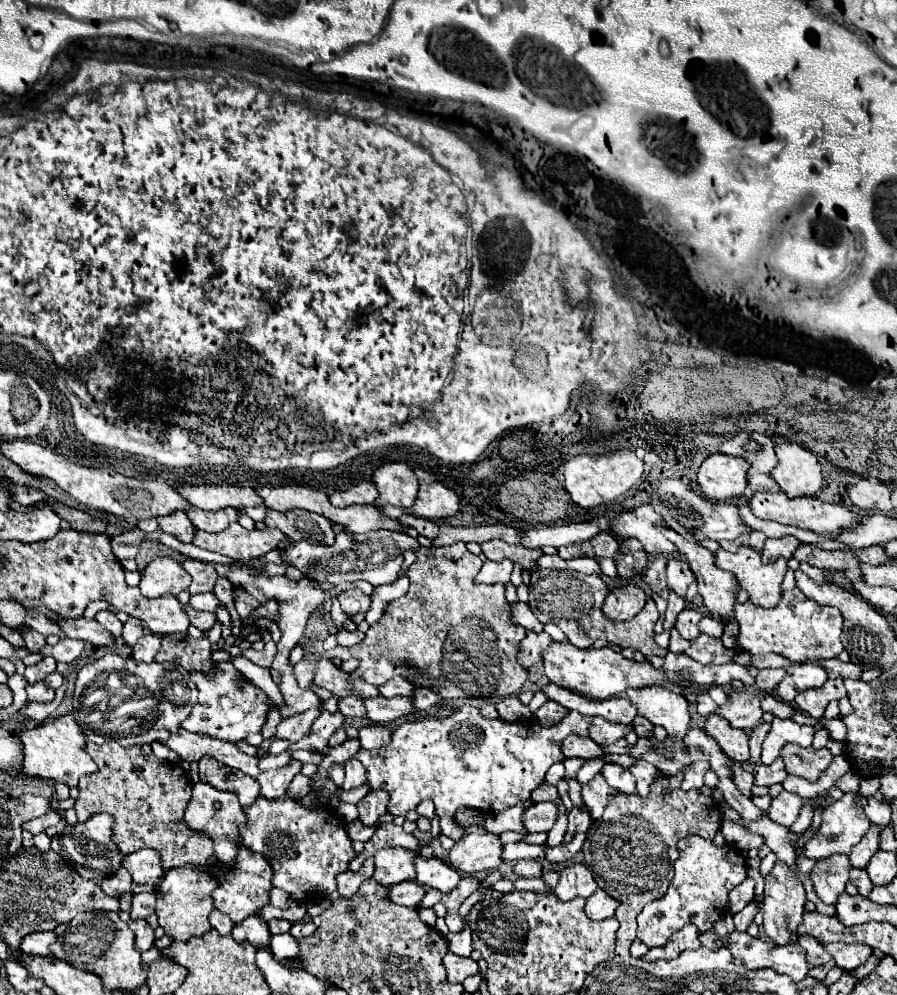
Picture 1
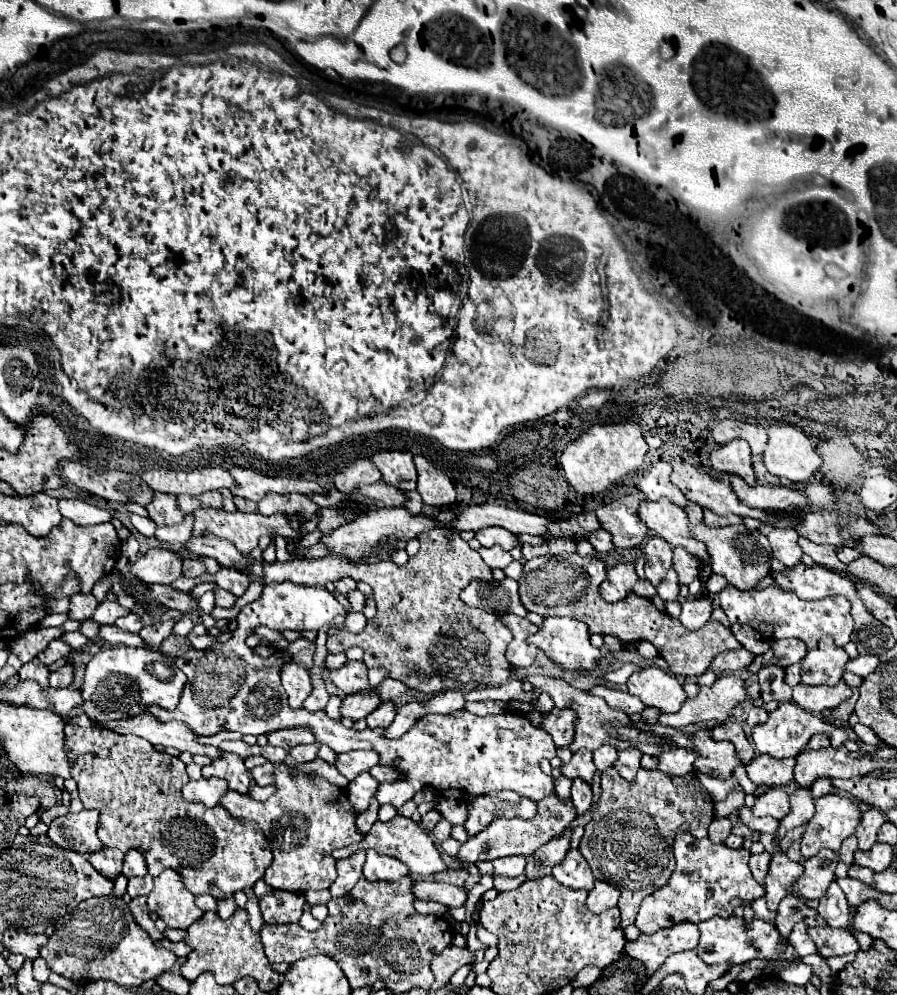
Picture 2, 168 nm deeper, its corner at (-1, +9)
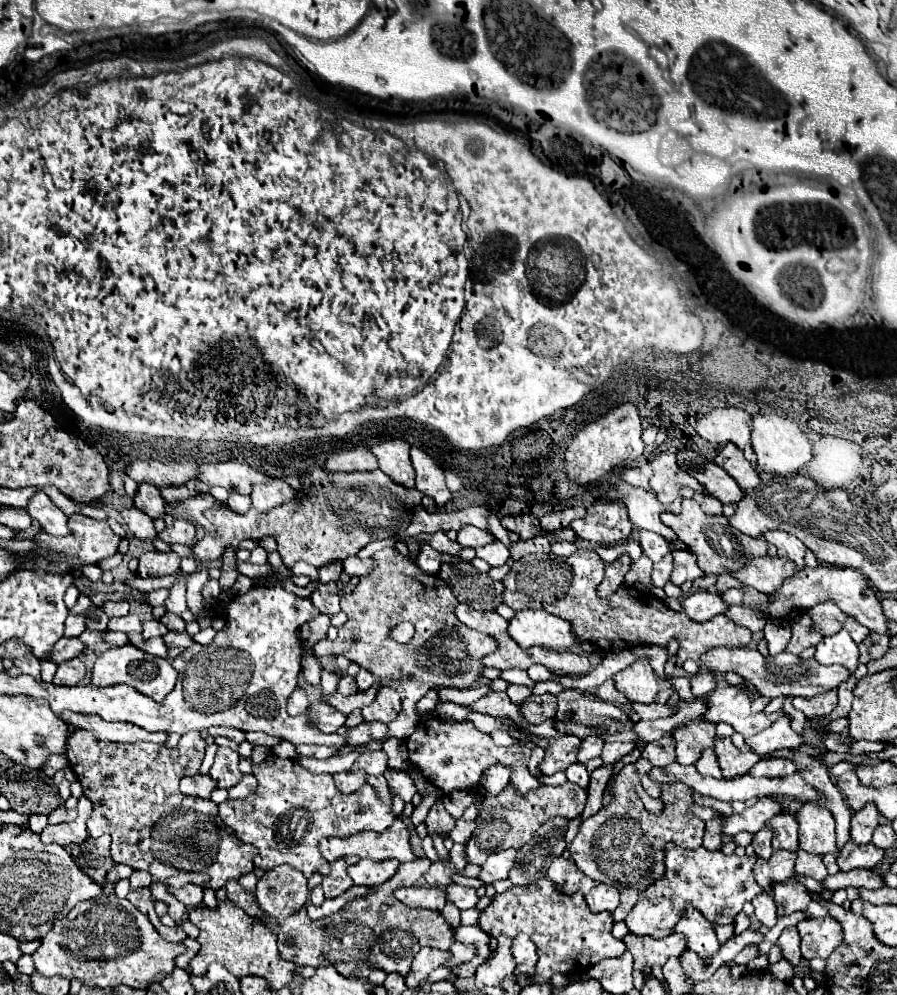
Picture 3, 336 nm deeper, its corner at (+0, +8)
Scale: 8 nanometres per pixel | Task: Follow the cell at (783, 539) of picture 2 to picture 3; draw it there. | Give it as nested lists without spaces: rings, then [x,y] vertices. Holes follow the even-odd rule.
[[[766,532],[764,538],[778,548],[778,556],[784,556],[784,558],[792,560],[798,568],[804,566],[806,546],[796,536],[786,534],[786,532]]]

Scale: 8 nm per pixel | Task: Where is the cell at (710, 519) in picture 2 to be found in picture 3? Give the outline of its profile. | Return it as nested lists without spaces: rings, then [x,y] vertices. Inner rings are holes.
[[[696,492],[694,494],[694,500],[700,504],[700,508],[706,512],[706,514],[712,514],[712,516],[718,516],[722,514],[722,502],[710,494],[702,494],[702,492]]]

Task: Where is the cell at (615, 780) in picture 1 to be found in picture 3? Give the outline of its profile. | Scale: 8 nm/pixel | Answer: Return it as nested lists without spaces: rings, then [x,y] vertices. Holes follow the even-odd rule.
[[[598,736],[582,738],[582,746],[578,750],[578,760],[588,762],[590,758],[596,758],[602,752],[602,740]]]

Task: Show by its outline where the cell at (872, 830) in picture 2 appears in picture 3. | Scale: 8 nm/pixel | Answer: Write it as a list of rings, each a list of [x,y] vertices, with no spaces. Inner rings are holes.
[[[866,804],[862,810],[852,814],[852,828],[850,838],[856,844],[868,844],[872,840],[874,828],[880,824],[880,814],[874,804]]]

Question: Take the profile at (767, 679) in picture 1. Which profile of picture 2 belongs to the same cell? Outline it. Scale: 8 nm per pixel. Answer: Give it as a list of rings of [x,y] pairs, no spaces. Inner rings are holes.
[[[779,639],[779,641],[773,641],[771,643],[771,651],[773,651],[773,657],[779,659],[779,665],[795,665],[799,663],[805,653],[807,653],[807,647],[803,645],[803,641],[795,641],[795,639]]]

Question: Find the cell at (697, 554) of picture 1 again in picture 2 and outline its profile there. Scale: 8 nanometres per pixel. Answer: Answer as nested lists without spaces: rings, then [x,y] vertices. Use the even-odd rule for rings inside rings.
[[[643,501],[639,507],[639,517],[641,521],[659,537],[663,537],[667,543],[673,547],[683,547],[687,549],[701,565],[709,565],[711,557],[707,553],[707,547],[691,537],[689,533],[689,521],[687,513],[673,505],[671,501]]]

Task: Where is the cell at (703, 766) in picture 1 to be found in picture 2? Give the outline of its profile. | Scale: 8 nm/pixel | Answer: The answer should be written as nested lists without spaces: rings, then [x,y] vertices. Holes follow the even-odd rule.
[[[671,749],[659,755],[659,769],[669,775],[689,775],[695,771],[697,753],[689,749]]]

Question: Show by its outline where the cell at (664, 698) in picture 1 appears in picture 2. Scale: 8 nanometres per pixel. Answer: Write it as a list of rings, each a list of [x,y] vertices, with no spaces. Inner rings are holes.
[[[645,667],[643,671],[633,673],[627,681],[627,691],[637,695],[645,707],[657,707],[661,713],[679,711],[687,699],[677,677],[659,667]]]

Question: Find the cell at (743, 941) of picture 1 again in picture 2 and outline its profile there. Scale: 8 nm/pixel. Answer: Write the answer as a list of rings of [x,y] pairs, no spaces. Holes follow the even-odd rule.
[[[731,915],[729,919],[711,917],[699,923],[699,931],[701,931],[701,939],[697,945],[697,955],[701,957],[701,961],[709,965],[713,963],[741,965],[751,959],[777,959],[787,945],[787,941],[781,937],[777,927],[761,919],[741,919],[735,915]]]

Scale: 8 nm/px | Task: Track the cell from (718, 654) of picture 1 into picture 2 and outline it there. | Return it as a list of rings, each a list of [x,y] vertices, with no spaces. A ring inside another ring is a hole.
[[[577,553],[555,555],[555,557],[535,557],[525,561],[523,575],[519,579],[519,595],[523,605],[531,613],[543,617],[567,615],[589,625],[589,633],[615,635],[621,641],[639,643],[649,641],[657,647],[659,655],[669,663],[669,669],[675,675],[701,675],[709,669],[711,661],[725,651],[741,649],[741,643],[733,633],[719,621],[707,621],[699,631],[689,631],[677,619],[657,611],[651,599],[631,593],[627,599],[617,603],[607,603],[599,595],[599,585],[607,577],[606,566],[597,557],[581,557]]]

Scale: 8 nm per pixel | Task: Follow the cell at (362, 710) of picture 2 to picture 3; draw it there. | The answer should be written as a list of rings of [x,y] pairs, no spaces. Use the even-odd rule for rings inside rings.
[[[312,702],[308,706],[308,722],[316,726],[320,732],[336,732],[340,726],[344,726],[344,720],[344,714],[340,714],[324,702]]]

